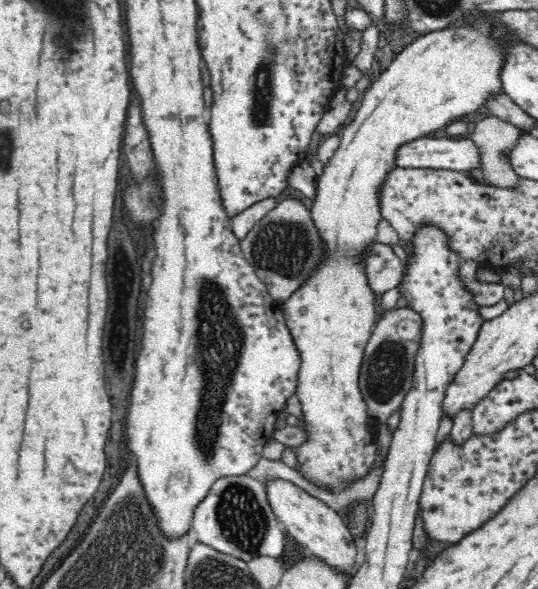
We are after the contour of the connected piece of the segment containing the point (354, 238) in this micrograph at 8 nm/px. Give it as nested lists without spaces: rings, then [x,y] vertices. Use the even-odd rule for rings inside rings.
[[[475,23],[475,25],[463,25],[459,27],[443,28],[442,30],[435,30],[425,35],[420,36],[413,43],[409,44],[406,48],[403,48],[399,52],[396,58],[390,63],[390,65],[379,75],[379,79],[375,80],[370,87],[365,91],[365,95],[361,101],[361,107],[359,107],[355,118],[349,125],[342,130],[343,134],[339,135],[341,138],[341,145],[337,148],[336,154],[329,160],[329,163],[324,167],[323,175],[318,177],[317,184],[317,197],[315,197],[313,206],[311,207],[311,217],[313,222],[317,224],[319,232],[321,232],[321,238],[325,242],[324,246],[327,249],[327,259],[321,262],[320,266],[311,274],[311,277],[307,280],[307,283],[297,289],[293,296],[281,302],[282,310],[286,319],[286,324],[290,329],[293,336],[295,345],[299,350],[299,356],[301,356],[301,365],[298,373],[298,386],[297,397],[301,401],[304,419],[308,423],[306,429],[308,429],[307,443],[296,447],[296,457],[298,461],[298,471],[304,477],[305,486],[311,486],[314,483],[315,487],[319,488],[323,483],[331,485],[334,491],[342,491],[345,488],[345,483],[350,481],[354,483],[357,479],[361,479],[366,476],[373,467],[373,461],[375,461],[375,455],[377,455],[376,440],[373,439],[374,424],[375,421],[371,420],[367,415],[367,406],[363,402],[363,396],[361,396],[361,390],[359,390],[359,367],[364,357],[365,345],[370,337],[371,329],[373,329],[373,321],[375,321],[375,295],[369,288],[367,276],[363,272],[363,262],[360,257],[366,253],[366,250],[370,247],[372,242],[375,242],[375,236],[377,235],[377,227],[381,221],[382,215],[379,211],[379,185],[381,181],[387,177],[387,173],[396,167],[395,165],[395,151],[397,147],[407,143],[407,141],[413,141],[413,139],[419,139],[419,137],[427,137],[429,131],[437,131],[441,129],[443,125],[459,119],[459,117],[465,117],[475,113],[479,107],[485,106],[485,97],[491,95],[491,93],[501,93],[501,80],[499,80],[499,73],[501,71],[501,65],[503,65],[503,50],[501,46],[491,40],[487,36],[487,30],[484,29],[484,23]]]

